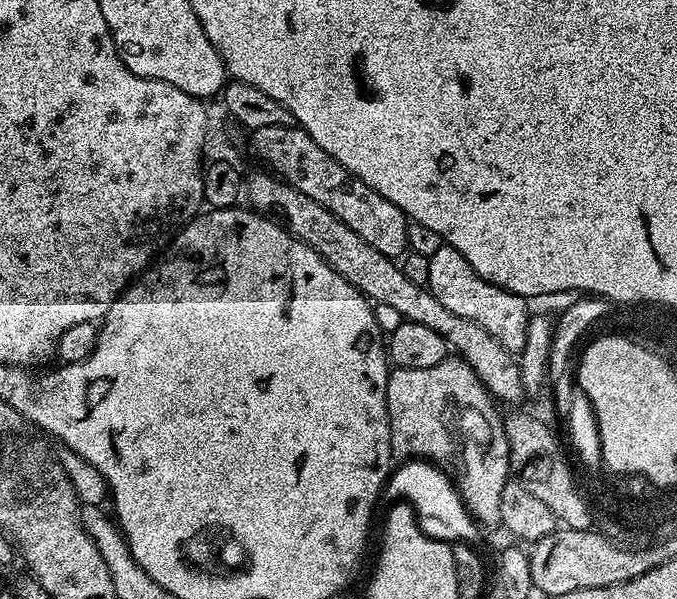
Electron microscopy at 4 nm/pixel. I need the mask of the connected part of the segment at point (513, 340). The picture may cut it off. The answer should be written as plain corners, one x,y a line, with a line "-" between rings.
441,243
440,249
428,257
428,261
430,278
426,287
434,294
434,298
438,298
438,302
442,302
446,310
458,314
458,318
470,318
470,322
478,322
482,330
490,330
490,334
494,334
494,338
498,338
498,342
502,342
502,346
508,352
519,354
522,346
526,346
529,301
482,278
474,270
474,266
470,266
470,262
466,262
466,258
458,254
458,250
454,250
446,243

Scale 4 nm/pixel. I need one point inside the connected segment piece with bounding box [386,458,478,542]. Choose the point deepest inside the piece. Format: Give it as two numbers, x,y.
436,502

